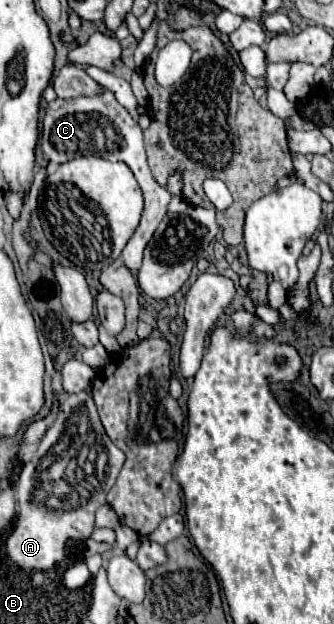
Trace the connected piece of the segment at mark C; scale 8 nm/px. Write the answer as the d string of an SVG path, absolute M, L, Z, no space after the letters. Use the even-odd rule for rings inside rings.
M106 88L100 96L94 96L94 98L86 98L86 96L70 98L70 100L56 98L46 108L42 152L44 152L46 160L54 162L54 164L64 164L78 156L100 156L106 160L120 160L130 166L130 170L134 172L134 176L144 192L144 214L142 214L140 226L136 228L134 236L124 246L122 258L124 258L124 264L130 268L130 272L136 274L142 264L142 252L144 252L148 240L152 238L154 230L158 228L160 220L166 216L166 210L168 210L168 204L172 198L172 194L154 180L154 176L148 168L146 152L144 152L144 136L142 136L142 128L138 126L138 122L130 116L130 112L124 106L118 104L114 94Z

